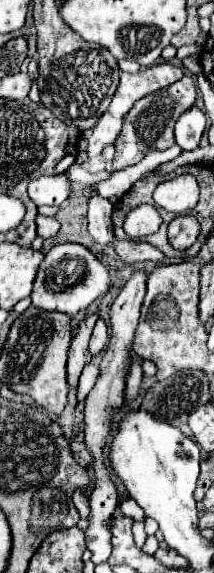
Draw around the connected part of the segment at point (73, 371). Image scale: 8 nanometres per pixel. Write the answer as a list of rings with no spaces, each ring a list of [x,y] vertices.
[[[91,314],[87,316],[81,324],[79,324],[79,330],[71,342],[71,348],[69,348],[69,362],[67,362],[67,378],[69,378],[69,386],[77,390],[79,386],[79,376],[81,376],[81,370],[85,364],[91,362],[91,354],[87,350],[87,342],[89,342],[89,336],[91,336],[91,330],[93,330],[93,324],[97,320],[97,314]]]

